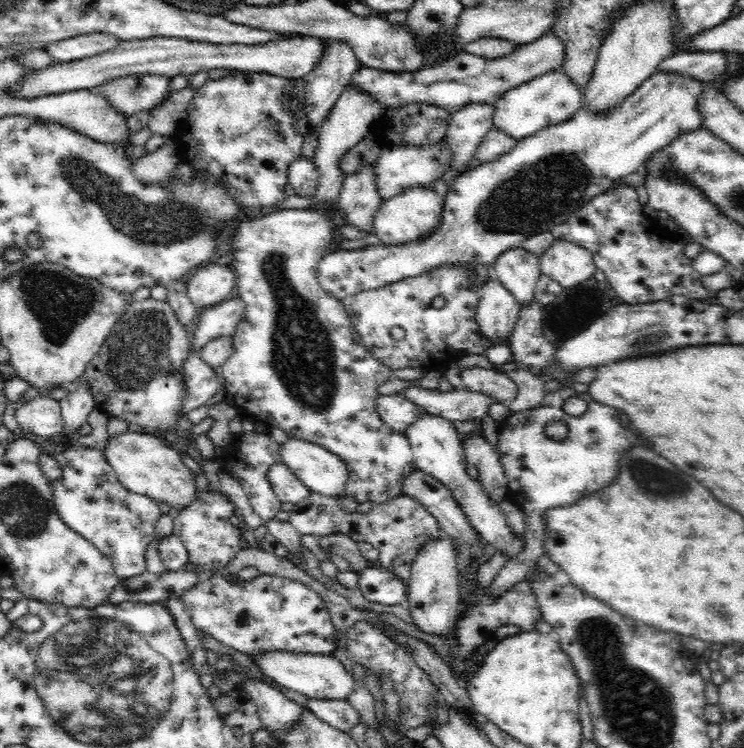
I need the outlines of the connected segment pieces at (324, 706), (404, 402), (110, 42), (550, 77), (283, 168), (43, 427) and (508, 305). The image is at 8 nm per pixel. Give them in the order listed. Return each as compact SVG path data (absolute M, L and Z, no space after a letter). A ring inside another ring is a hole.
M307 698L304 706L310 709L312 714L324 721L326 725L333 726L341 732L349 732L354 724L358 724L358 711L355 711L344 700L320 700L319 698Z
M400 393L377 395L374 408L380 419L384 421L384 425L396 433L404 433L404 430L424 411Z
M108 34L81 35L54 42L45 47L45 52L54 63L72 62L103 54L115 48L118 42Z
M556 70L540 74L505 92L494 106L493 122L498 130L519 141L547 126L554 126L574 118L574 114L580 112L583 107L582 88L572 82L563 70Z
M242 70L228 71L229 73L221 78L209 78L199 89L194 91L190 102L188 102L187 118L179 124L173 139L181 153L183 162L188 163L192 172L194 172L194 177L200 177L202 183L204 181L206 181L206 183L210 181L210 185L220 185L220 187L224 185L224 189L228 191L228 195L230 195L238 205L242 205L242 207L248 209L249 212L268 206L280 205L288 197L284 187L287 185L289 166L301 156L302 143L309 133L306 112L302 105L306 81L303 78L288 79L263 72L248 72Z
M45 396L21 404L15 418L19 426L38 436L59 438L65 429L59 401Z
M487 277L479 288L477 321L482 336L507 339L516 320L520 305L514 295L497 279Z

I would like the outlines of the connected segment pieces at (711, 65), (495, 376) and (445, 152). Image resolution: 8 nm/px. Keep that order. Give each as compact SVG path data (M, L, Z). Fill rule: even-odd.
M694 52L694 54L672 54L664 59L657 70L677 72L696 80L712 82L726 74L727 56L720 52Z
M469 367L462 370L461 377L466 389L470 392L484 393L492 397L492 402L509 404L518 394L518 385L508 375L495 369L484 369L482 367Z
M446 140L425 147L400 146L395 142L382 145L378 160L373 164L374 185L382 200L388 200L412 186L431 186L441 178L450 162L450 149Z

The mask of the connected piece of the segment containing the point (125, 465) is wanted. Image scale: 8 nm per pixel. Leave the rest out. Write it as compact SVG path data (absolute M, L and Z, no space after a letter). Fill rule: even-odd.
M131 429L117 438L109 438L103 452L118 481L130 493L164 503L178 512L198 502L200 492L195 486L195 475L183 464L179 452L164 445L155 434Z

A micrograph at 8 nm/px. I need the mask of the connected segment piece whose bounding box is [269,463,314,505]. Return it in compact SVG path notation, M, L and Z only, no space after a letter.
M283 463L274 464L274 468L270 468L269 480L276 497L281 503L298 504L304 498L312 498L312 494L314 494Z

